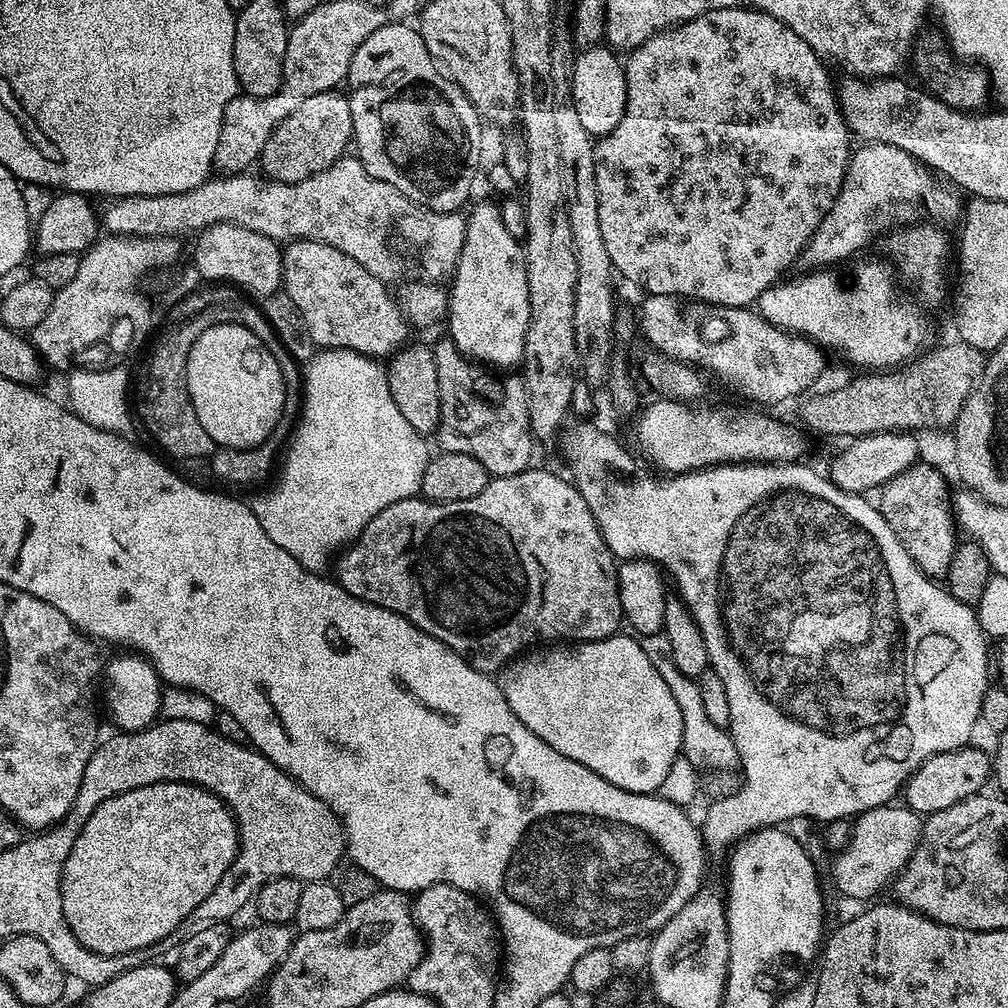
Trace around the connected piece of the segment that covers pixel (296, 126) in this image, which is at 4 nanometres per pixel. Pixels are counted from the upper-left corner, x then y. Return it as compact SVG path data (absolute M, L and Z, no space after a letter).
M333 90L314 94L285 118L266 138L266 146L258 161L258 168L267 179L293 184L302 182L338 162L353 143L350 102L343 91Z

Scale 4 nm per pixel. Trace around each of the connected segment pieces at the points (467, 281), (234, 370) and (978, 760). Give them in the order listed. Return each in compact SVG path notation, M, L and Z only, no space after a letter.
M480 204L472 213L467 213L464 225L464 245L456 263L456 270L450 277L448 297L447 335L456 349L469 360L496 368L512 368L524 359L526 330L530 322L530 298L524 250L518 236L504 225L504 216L496 204Z
M209 323L208 327L202 328L198 334L198 338L190 346L188 351L188 361L186 362L186 386L188 387L188 397L194 406L194 414L198 414L198 422L202 422L202 430L206 430L206 434L210 434L213 445L220 444L224 450L229 449L250 449L257 447L260 443L266 442L271 436L278 422L284 417L284 403L286 402L286 386L282 378L282 370L278 366L278 362L274 358L274 354L270 354L270 350L266 350L266 346L262 342L262 338L258 338L258 334L254 334L246 326L241 324L218 324Z
M965 746L949 752L939 752L931 756L902 789L902 800L913 812L931 814L938 810L946 810L966 798L983 793L984 783L989 783L992 776L992 762L989 753L980 748Z

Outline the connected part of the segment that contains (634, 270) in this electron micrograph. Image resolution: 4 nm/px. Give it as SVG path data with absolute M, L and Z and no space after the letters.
M751 6L710 10L698 18L688 20L685 24L678 24L675 28L666 28L663 32L654 34L649 40L642 42L642 46L631 49L627 56L628 60L626 59L624 64L626 110L622 114L622 122L618 122L618 126L608 136L599 137L596 140L596 149L594 150L594 175L598 177L598 226L602 226L602 239L606 242L606 251L610 253L610 262L613 269L619 275L621 272L630 283L637 284L642 290L641 293L650 296L674 296L677 298L685 296L688 300L701 300L704 304L717 304L717 309L720 310L726 308L747 308L755 305L757 298L768 288L771 288L773 284L777 283L785 275L783 272L795 260L799 261L801 259L804 247L810 242L814 230L818 230L822 218L826 218L826 214L839 198L840 189L844 186L844 176L848 173L848 158L850 155L848 140L850 141L850 133L848 124L844 121L844 115L840 113L837 91L828 78L827 70L824 69L826 67L825 61L805 40L798 38L798 34L794 34L794 30L790 30L790 26L778 22L778 18L774 18L770 14L757 12Z

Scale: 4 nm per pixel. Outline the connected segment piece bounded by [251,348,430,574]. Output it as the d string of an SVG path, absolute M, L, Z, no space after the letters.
M325 348L323 350L317 351L314 357L312 357L312 359L307 362L306 367L302 372L302 411L298 417L298 423L290 437L290 443L287 445L286 451L283 453L282 463L278 468L278 474L280 472L280 477L277 478L276 485L274 485L272 488L272 493L264 492L260 497L257 498L257 500L253 499L251 501L252 513L254 513L258 518L258 522L262 522L262 530L266 530L266 535L268 535L270 538L270 542L274 542L274 546L278 546L282 550L286 550L286 554L290 554L292 557L294 557L295 560L303 566L303 568L317 574L323 573L325 571L323 568L327 566L328 559L330 559L332 555L335 557L337 553L341 551L341 549L351 544L352 541L355 540L357 536L359 536L360 531L362 531L362 529L365 528L368 523L370 523L370 521L379 514L379 512L386 510L386 506L390 506L402 498L410 498L411 496L415 496L417 493L419 493L420 483L422 482L422 474L426 470L426 466L428 465L430 459L430 451L428 452L429 441L425 439L425 437L421 436L419 432L416 432L414 430L414 426L410 426L410 422L406 422L406 417L404 417L404 415L398 411L398 406L394 403L394 398L390 396L390 386L388 385L387 371L385 371L383 367L364 368L364 364L366 364L365 357L359 356L356 352L348 352L344 348Z

